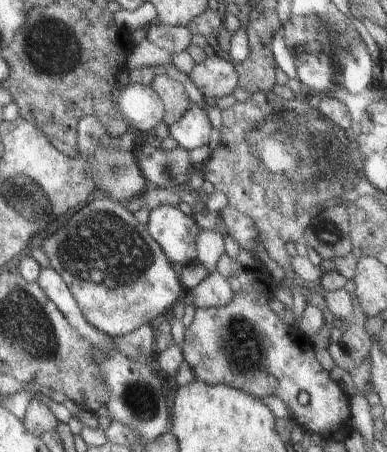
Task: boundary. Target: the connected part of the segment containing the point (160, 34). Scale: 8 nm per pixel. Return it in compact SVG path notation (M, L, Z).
M158 22L152 23L147 29L148 42L164 48L171 55L186 50L192 38L192 32L186 25L166 26Z

